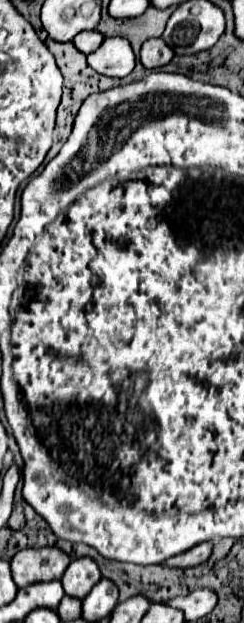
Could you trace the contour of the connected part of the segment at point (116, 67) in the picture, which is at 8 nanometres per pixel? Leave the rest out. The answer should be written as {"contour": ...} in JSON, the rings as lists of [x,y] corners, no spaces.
{"contour":[[[106,37],[100,49],[88,55],[94,71],[108,77],[126,77],[134,69],[134,53],[124,37]]]}

